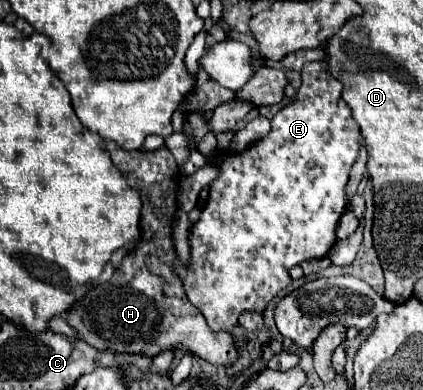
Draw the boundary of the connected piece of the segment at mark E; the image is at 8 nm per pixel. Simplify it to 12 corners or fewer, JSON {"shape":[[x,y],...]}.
{"shape":[[327,61],[221,175],[189,301],[217,331],[325,257],[363,143]]}

